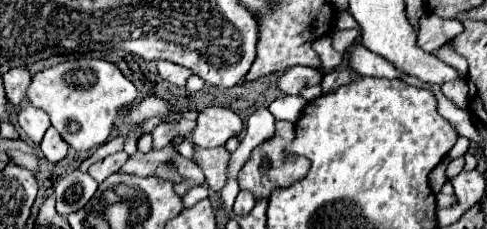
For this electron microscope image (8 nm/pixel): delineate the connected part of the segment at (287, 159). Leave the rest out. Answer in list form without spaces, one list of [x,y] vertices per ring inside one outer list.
[[[276,122],[276,136],[266,140],[266,142],[262,142],[260,146],[256,146],[252,150],[248,162],[240,168],[240,172],[238,172],[240,190],[252,192],[256,200],[262,200],[262,198],[268,200],[272,196],[272,190],[288,188],[288,186],[296,184],[300,178],[304,178],[308,174],[308,170],[310,170],[308,158],[286,152],[286,146],[294,138],[296,138],[296,134],[294,134],[294,124],[292,122]]]

